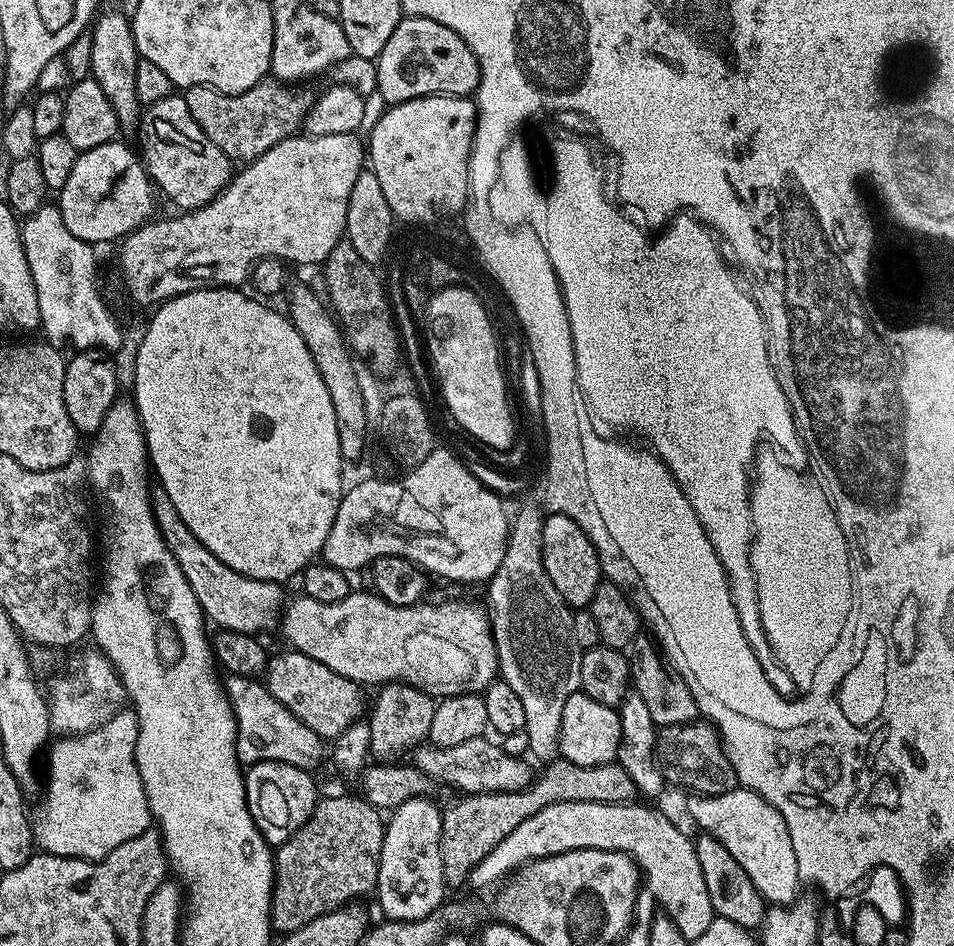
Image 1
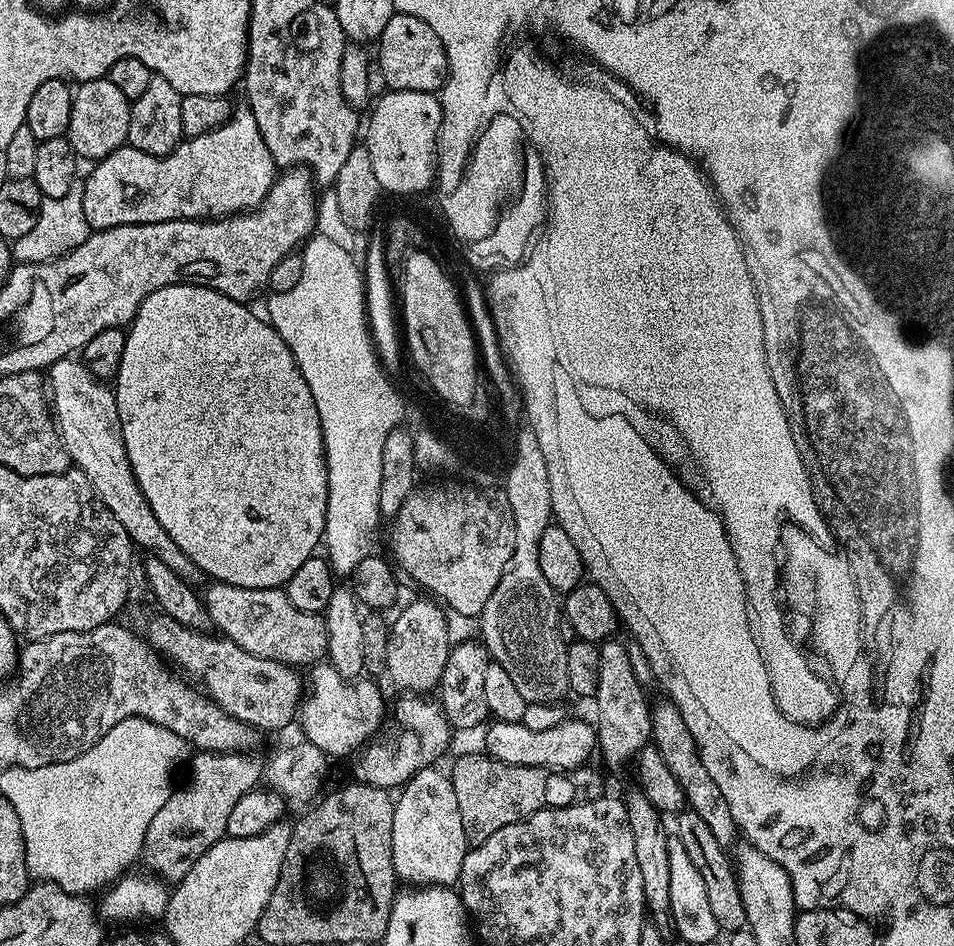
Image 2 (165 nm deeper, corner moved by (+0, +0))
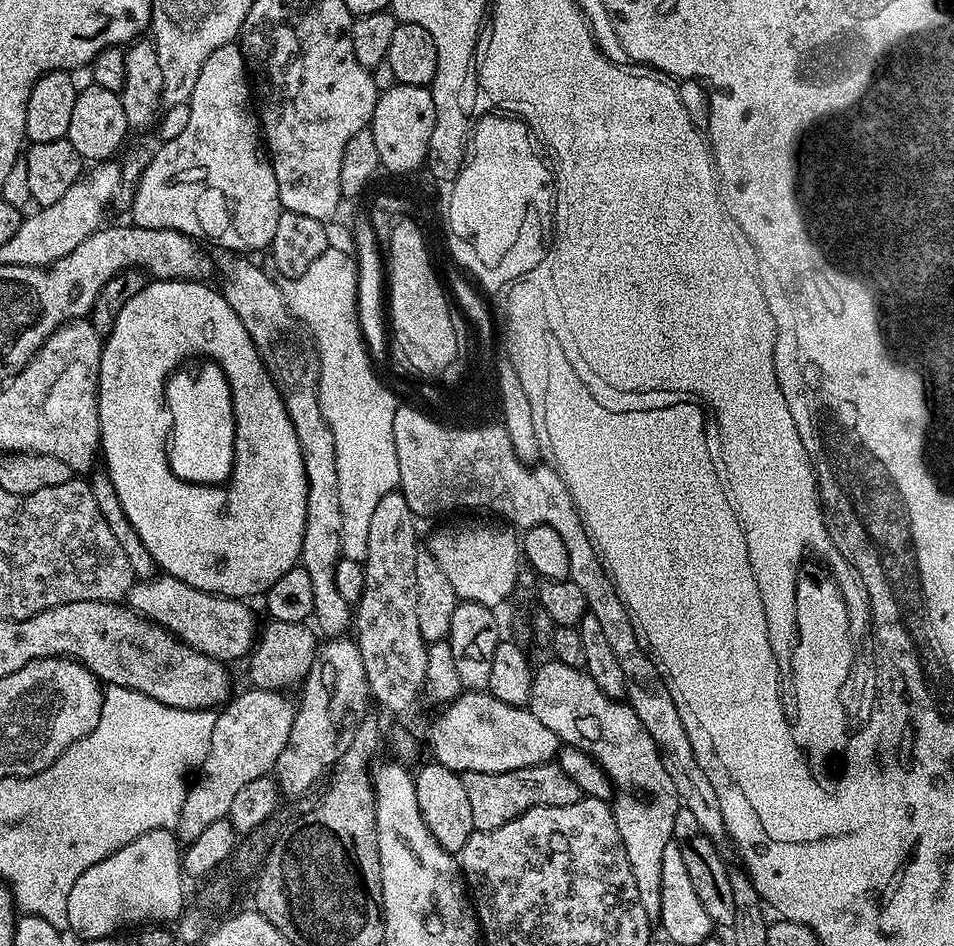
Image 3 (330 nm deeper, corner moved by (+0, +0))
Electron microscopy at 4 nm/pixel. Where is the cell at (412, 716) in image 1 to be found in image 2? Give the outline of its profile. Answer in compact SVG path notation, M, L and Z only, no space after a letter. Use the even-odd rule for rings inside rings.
M435 599L412 600L396 616L392 629L388 632L388 645L384 648L384 664L388 667L388 676L404 694L428 694L439 685L442 670L450 651L448 644L448 620L444 617L445 609Z

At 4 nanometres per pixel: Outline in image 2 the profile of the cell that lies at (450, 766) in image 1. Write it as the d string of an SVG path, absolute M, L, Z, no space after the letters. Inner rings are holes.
M327 662L311 665L309 672L312 673L306 676L306 691L298 705L298 725L304 731L303 739L318 746L318 750L322 750L329 758L344 756L351 748L363 749L379 733L376 731L384 720L384 696L380 693L379 686L372 680L364 680L365 678L348 680Z

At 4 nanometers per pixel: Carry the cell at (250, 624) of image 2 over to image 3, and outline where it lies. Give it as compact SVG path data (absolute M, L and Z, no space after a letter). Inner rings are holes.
M156 574L151 579L133 583L126 604L139 616L162 625L183 644L215 660L243 661L251 653L258 635L256 616L244 605L247 603L243 599L198 590L194 586L186 586L186 582L173 576Z

